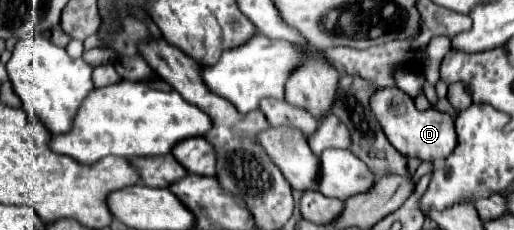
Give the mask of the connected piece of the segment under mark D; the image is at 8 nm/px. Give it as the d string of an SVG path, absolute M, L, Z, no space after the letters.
M380 88L372 96L372 112L376 114L390 144L408 158L418 158L422 162L446 160L458 146L454 120L446 112L440 112L436 108L428 108L420 112L414 106L414 100L398 88Z

